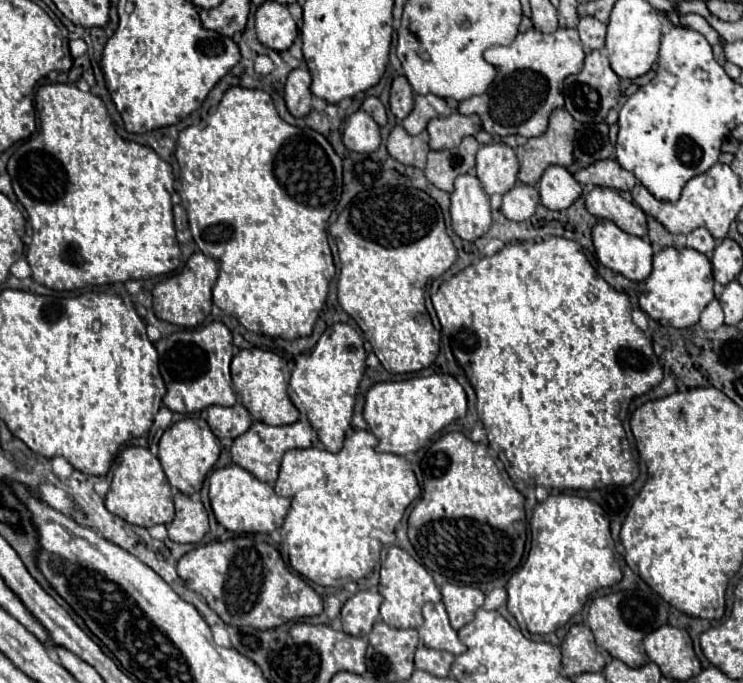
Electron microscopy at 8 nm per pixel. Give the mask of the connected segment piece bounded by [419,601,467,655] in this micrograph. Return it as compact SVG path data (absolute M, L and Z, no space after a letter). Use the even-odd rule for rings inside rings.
M427 603L423 607L423 629L419 627L419 635L423 643L437 651L449 651L453 655L461 655L467 651L467 647L459 641L457 631L451 627L445 605L439 603Z

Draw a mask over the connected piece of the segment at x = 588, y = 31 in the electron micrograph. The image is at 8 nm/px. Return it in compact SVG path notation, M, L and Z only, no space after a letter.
M583 17L579 21L579 37L583 43L583 51L591 53L593 49L603 49L605 45L605 25L595 17Z

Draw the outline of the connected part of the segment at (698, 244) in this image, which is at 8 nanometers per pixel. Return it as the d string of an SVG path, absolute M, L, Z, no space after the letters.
M701 227L701 229L695 229L695 231L691 231L687 235L687 247L689 249L695 249L699 253L709 255L715 249L715 239L713 239L713 235L707 229Z

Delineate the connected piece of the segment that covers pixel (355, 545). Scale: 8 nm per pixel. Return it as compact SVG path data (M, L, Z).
M355 431L351 437L345 439L345 445L339 453L329 453L325 449L291 449L285 453L283 457L283 463L281 463L281 471L279 471L279 479L275 483L275 493L281 495L281 497L289 497L291 499L291 509L285 517L285 523L280 528L282 539L286 545L289 545L289 563L291 567L303 575L305 579L317 583L317 585L323 585L323 587L345 587L349 581L359 581L361 577L369 575L373 571L373 567L379 563L379 557L381 557L381 543L379 541L371 541L371 529L381 529L385 533L391 533L395 529L395 525L401 521L403 517L403 511L419 497L421 489L419 489L419 483L417 483L417 477L413 473L413 467L411 463L401 457L401 455L391 455L391 453L381 453L381 451L375 451L377 445L377 439L374 435L371 435L369 431Z

